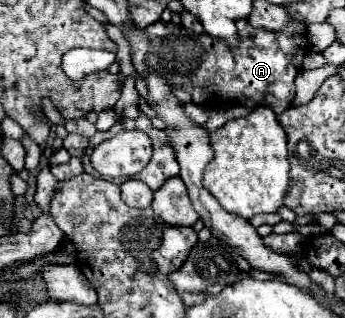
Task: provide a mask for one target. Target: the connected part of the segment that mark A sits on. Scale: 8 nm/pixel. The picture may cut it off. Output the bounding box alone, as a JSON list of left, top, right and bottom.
[146,19,310,115]

